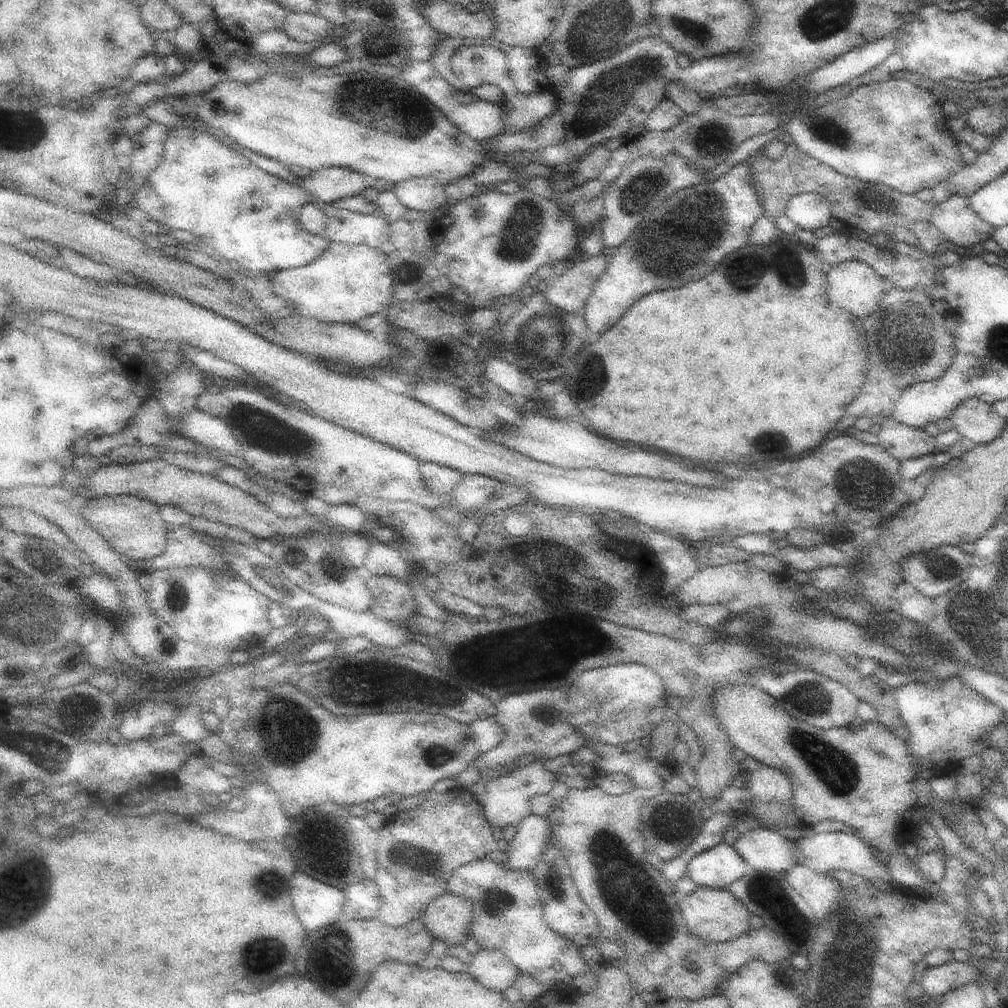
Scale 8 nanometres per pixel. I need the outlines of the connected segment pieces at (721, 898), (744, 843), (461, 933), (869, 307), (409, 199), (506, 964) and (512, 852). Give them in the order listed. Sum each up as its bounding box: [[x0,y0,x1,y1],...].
[[679,887,750,944],[732,826,801,875],[422,892,473,947],[826,260,886,320],[394,177,447,215],[468,951,519,994],[504,813,552,873]]

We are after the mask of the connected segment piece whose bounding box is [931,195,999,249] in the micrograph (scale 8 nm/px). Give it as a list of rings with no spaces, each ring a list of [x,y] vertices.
[[[952,195],[934,208],[931,222],[956,247],[968,249],[990,238],[999,228],[986,222],[970,204],[971,197]]]

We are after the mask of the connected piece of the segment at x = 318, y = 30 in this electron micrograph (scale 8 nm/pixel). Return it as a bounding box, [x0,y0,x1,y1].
[281,13,334,43]

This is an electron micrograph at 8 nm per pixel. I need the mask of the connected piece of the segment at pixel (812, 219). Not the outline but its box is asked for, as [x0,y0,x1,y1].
[785,192,834,230]

